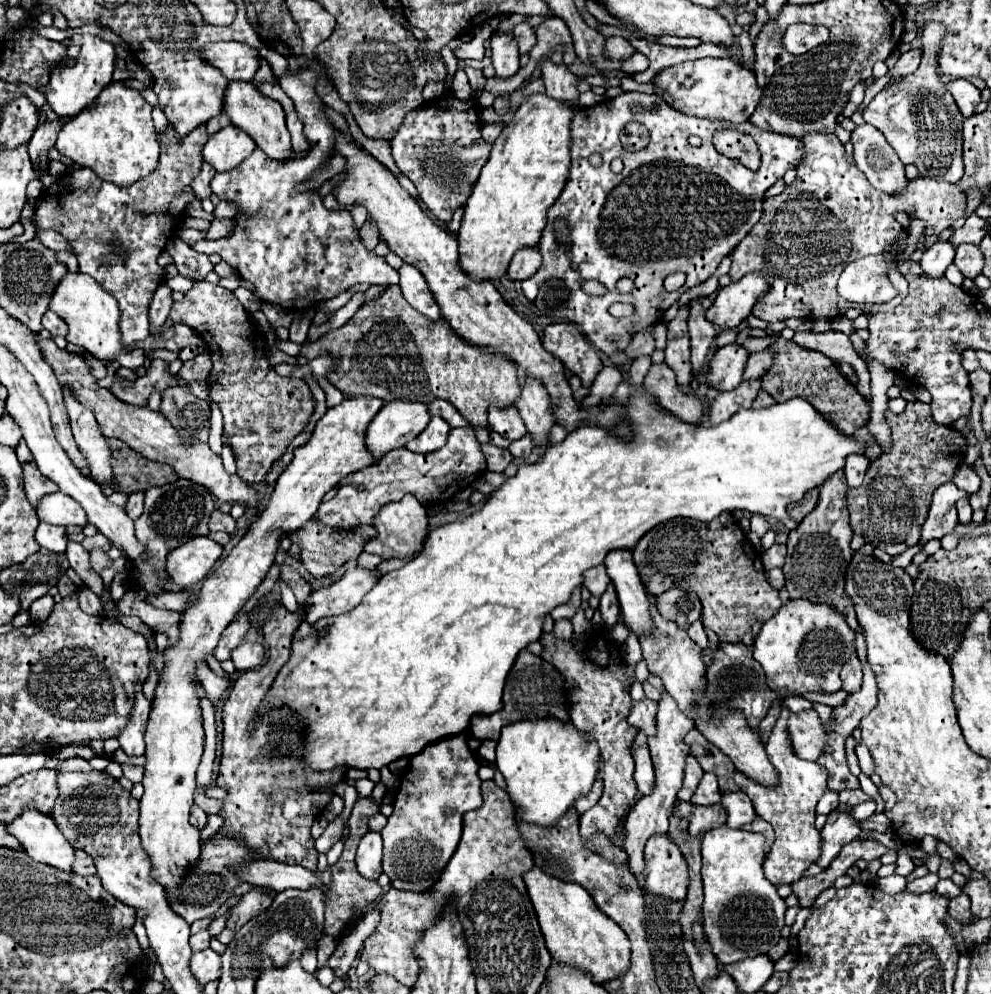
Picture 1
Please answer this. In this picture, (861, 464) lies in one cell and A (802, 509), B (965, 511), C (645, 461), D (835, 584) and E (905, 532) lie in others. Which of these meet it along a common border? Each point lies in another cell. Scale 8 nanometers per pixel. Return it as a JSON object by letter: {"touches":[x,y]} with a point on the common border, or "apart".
{"A":"apart","B":"apart","C":{"touches":[849,455]},"D":{"touches":[845,479]},"E":{"touches":[862,480]}}

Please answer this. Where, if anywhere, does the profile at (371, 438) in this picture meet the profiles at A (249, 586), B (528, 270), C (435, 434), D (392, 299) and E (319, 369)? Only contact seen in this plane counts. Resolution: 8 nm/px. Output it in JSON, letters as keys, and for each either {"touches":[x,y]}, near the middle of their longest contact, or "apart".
{"A":{"touches":[365,433]},"B":"apart","C":{"touches":[419,433]},"D":{"touches":[406,401]},"E":"apart"}

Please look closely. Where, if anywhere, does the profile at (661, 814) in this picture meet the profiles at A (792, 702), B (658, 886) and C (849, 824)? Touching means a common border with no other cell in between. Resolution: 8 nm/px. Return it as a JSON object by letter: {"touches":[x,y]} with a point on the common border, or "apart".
{"A":"apart","B":{"touches":[644,856]},"C":"apart"}

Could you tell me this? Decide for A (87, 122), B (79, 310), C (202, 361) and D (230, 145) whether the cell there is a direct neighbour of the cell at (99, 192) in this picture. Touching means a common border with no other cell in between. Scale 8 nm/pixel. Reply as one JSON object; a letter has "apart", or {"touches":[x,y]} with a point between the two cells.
{"A":{"touches":[137,179]},"B":{"touches":[112,297]},"C":"apart","D":{"touches":[202,148]}}

